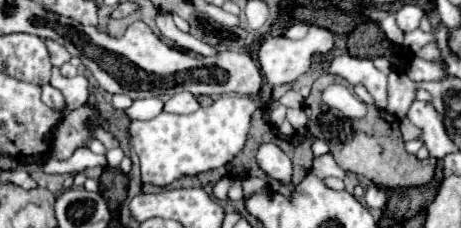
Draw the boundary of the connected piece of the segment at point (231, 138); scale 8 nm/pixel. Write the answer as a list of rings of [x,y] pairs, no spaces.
[[[226,94],[214,101],[212,106],[200,108],[192,114],[168,114],[142,122],[132,120],[130,124],[130,144],[140,158],[142,182],[154,186],[168,186],[184,174],[200,174],[210,168],[226,166],[244,146],[252,112],[260,108],[260,102],[245,95]]]

